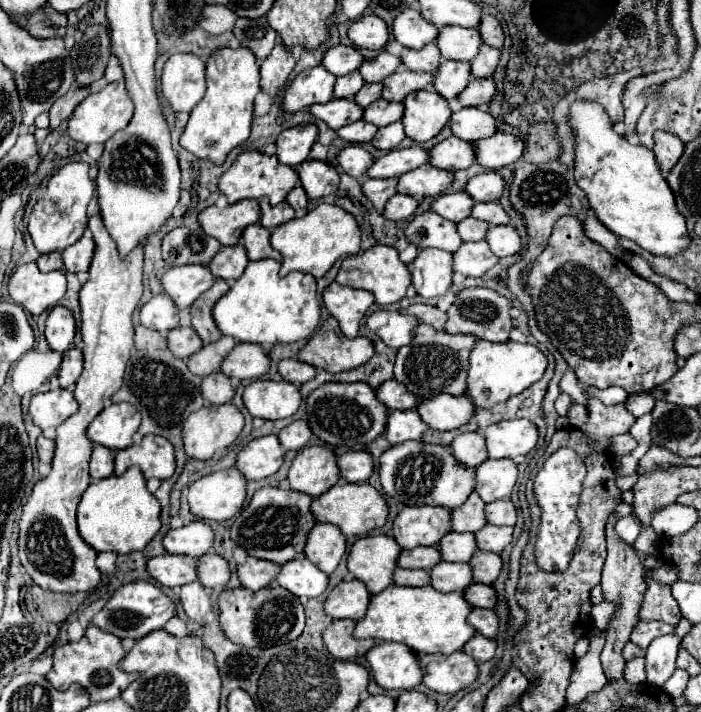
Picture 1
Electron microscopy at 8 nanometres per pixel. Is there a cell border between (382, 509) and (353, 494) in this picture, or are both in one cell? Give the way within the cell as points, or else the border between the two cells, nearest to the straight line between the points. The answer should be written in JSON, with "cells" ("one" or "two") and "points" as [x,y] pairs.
{"cells":"one","points":[[367,502]]}

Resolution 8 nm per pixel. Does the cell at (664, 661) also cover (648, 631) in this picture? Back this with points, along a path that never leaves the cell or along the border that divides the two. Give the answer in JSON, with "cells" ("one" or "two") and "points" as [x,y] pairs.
{"cells":"two","points":[[645,649],[647,649],[647,647],[656,638],[673,633]]}

